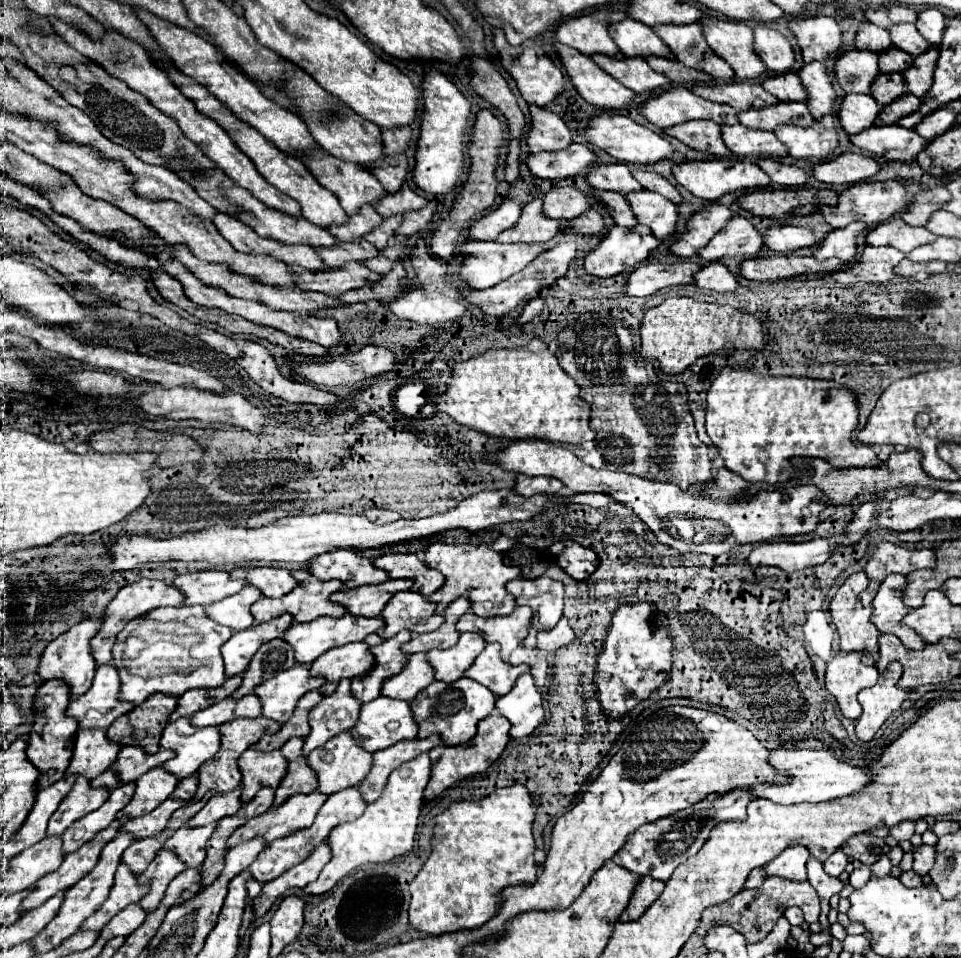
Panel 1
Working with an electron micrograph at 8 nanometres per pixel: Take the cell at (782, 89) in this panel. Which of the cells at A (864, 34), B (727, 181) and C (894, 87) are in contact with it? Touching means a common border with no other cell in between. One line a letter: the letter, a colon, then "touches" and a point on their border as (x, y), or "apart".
A: apart
B: apart
C: apart

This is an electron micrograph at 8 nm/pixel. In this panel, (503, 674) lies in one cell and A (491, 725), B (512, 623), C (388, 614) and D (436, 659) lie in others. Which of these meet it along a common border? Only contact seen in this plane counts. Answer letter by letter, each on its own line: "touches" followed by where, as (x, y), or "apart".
A: apart
B: touches (499, 651)
C: apart
D: touches (474, 659)

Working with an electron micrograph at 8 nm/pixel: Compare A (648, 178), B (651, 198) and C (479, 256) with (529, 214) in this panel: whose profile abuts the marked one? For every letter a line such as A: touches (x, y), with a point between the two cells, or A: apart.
A: apart
B: apart
C: touches (520, 243)

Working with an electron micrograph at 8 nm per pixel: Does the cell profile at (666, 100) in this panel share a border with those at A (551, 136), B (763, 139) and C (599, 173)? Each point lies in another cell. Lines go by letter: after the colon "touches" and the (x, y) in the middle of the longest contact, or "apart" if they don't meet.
A: apart
B: touches (729, 124)
C: apart

